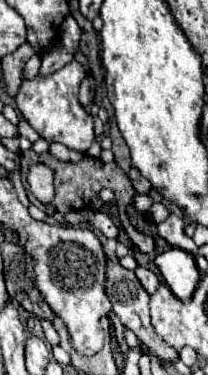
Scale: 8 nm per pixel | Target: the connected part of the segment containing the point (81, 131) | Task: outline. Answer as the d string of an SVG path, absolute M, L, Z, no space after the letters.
M72 61L48 77L36 75L34 79L26 79L22 83L16 97L16 107L22 113L22 117L36 129L36 133L48 143L62 143L68 149L76 151L88 151L88 147L92 145L92 117L78 101L78 89L84 77L86 71L82 69L82 65L78 61Z

